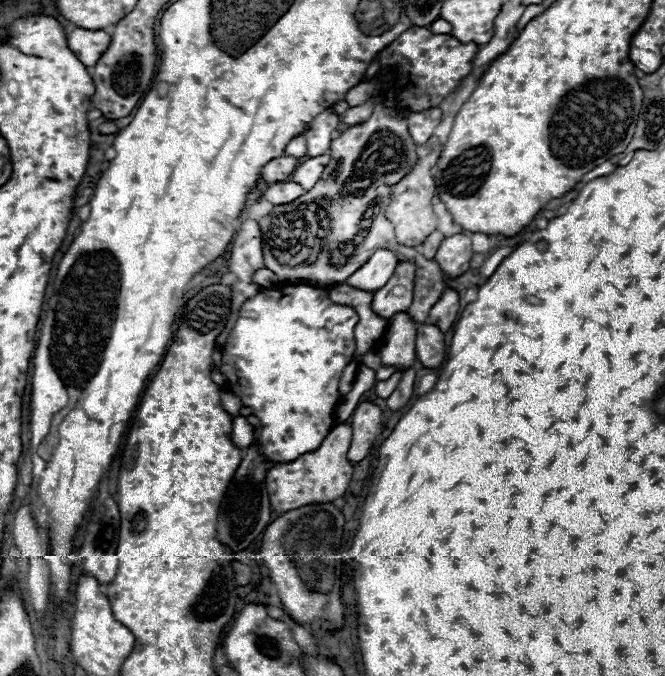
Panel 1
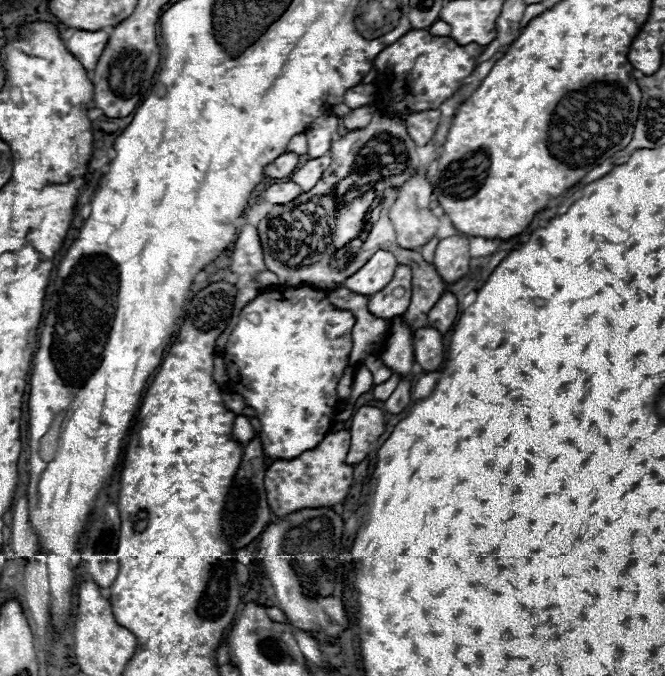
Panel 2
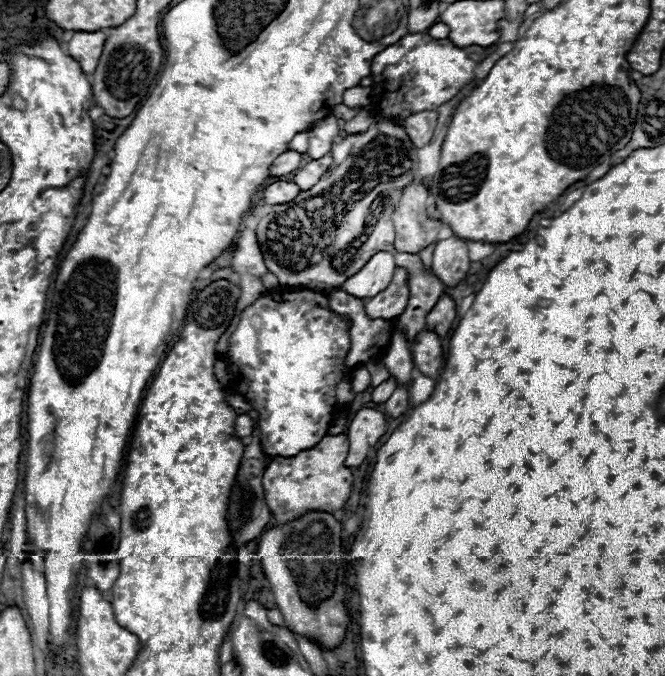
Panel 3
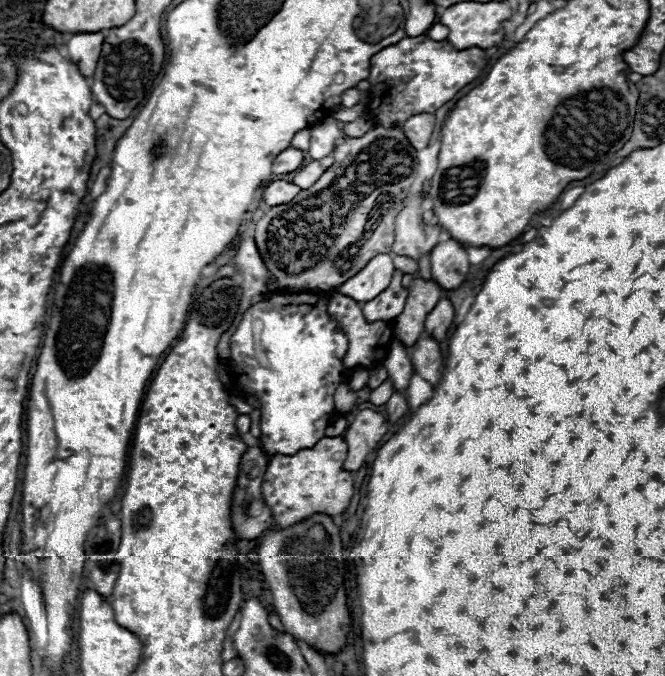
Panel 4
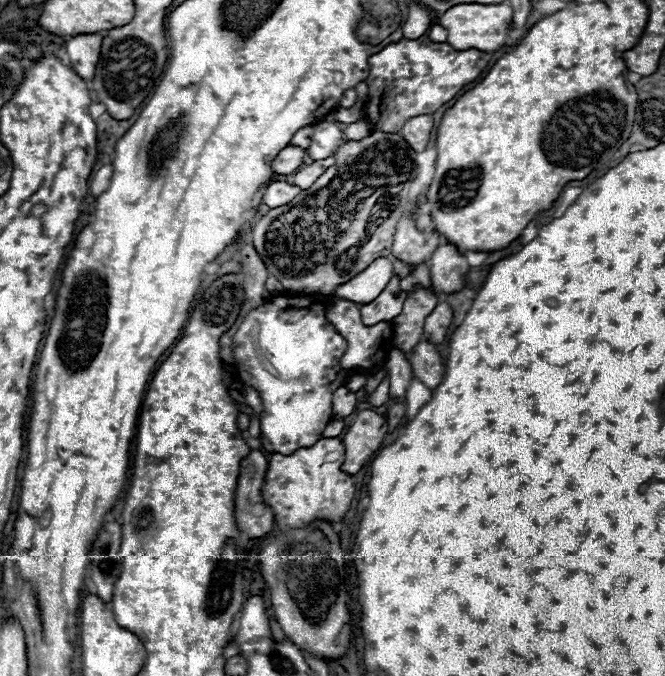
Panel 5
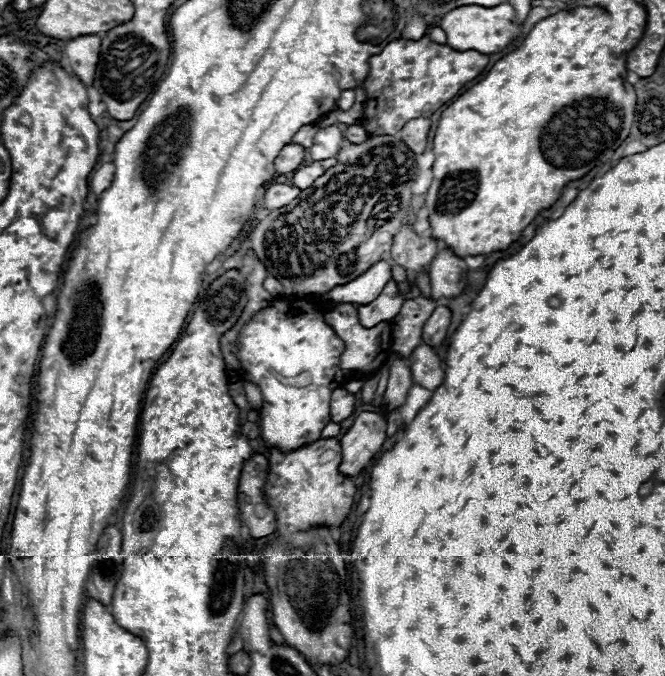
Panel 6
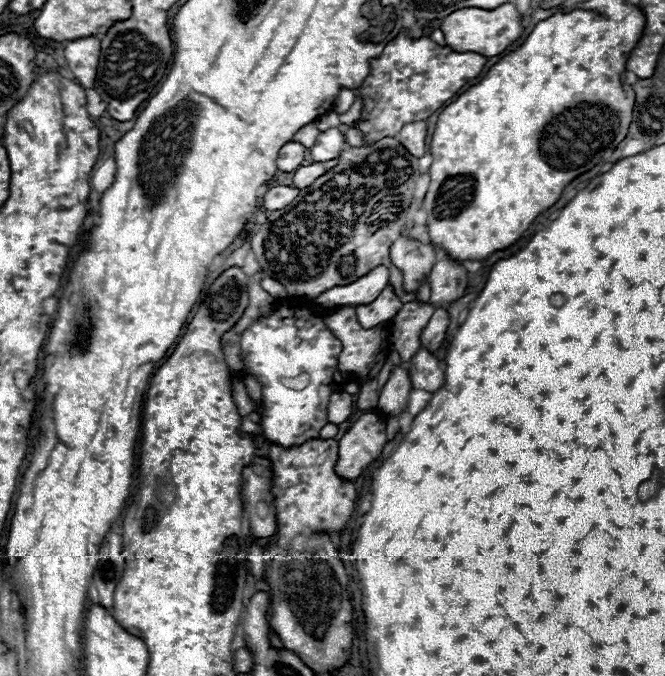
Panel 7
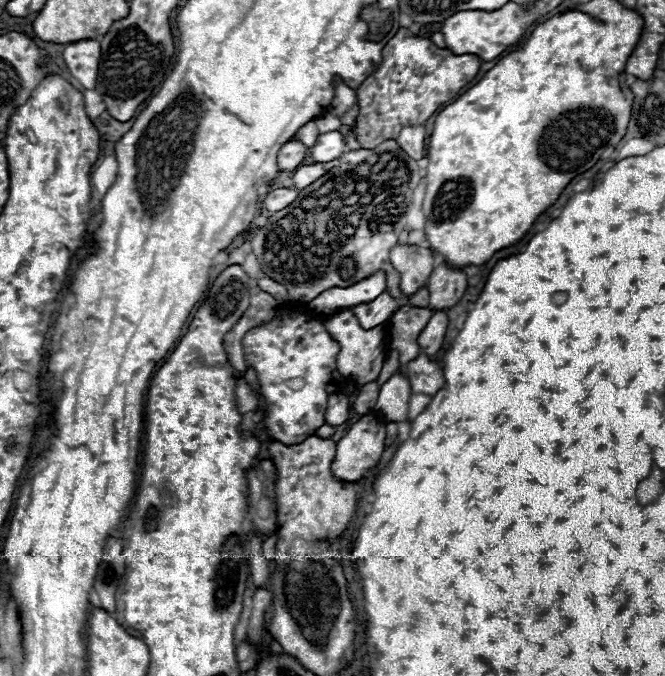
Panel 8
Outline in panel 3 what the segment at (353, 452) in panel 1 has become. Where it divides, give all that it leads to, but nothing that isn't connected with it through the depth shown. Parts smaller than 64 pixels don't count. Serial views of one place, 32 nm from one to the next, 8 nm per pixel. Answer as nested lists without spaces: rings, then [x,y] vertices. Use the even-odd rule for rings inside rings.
[[[370,408],[358,410],[354,420],[350,422],[350,426],[346,430],[350,450],[348,450],[344,466],[358,468],[364,462],[368,448],[374,446],[376,438],[380,438],[384,432],[386,432],[386,418],[382,412],[370,410]]]

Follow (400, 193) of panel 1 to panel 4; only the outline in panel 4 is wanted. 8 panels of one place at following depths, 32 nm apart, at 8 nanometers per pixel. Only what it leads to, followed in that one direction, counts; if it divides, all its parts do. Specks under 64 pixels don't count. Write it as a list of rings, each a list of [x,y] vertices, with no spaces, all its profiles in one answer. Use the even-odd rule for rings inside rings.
[[[422,194],[406,198],[406,206],[396,218],[396,236],[392,252],[398,256],[408,256],[420,260],[424,254],[432,252],[438,242],[446,241],[450,234],[439,226],[422,226]]]

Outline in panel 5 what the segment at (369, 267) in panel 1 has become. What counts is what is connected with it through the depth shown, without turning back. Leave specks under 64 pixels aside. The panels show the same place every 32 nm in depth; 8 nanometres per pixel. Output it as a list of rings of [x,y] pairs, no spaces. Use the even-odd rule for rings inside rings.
[[[378,258],[364,272],[360,272],[360,276],[354,276],[352,280],[348,280],[348,284],[340,284],[340,288],[334,288],[330,298],[368,304],[386,288],[392,276],[392,262],[388,258]]]

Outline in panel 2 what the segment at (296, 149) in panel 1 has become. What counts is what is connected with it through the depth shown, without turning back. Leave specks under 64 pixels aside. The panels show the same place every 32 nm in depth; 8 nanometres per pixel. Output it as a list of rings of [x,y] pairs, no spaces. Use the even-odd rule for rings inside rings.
[[[302,132],[302,134],[296,134],[292,140],[290,140],[290,144],[288,144],[288,152],[296,152],[296,154],[306,154],[306,148],[308,148],[308,140],[306,140],[306,134]]]

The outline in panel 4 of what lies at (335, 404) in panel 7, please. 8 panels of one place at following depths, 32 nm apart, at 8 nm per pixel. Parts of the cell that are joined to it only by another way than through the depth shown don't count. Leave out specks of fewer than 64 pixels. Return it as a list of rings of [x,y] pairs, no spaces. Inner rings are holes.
[[[340,384],[334,392],[334,410],[340,416],[346,416],[352,412],[354,404],[356,404],[356,394],[348,388],[348,384]]]

